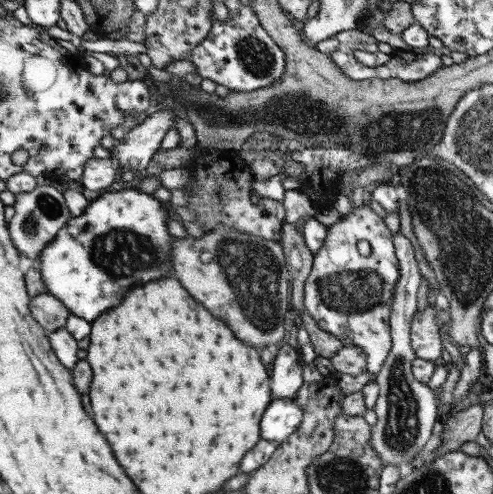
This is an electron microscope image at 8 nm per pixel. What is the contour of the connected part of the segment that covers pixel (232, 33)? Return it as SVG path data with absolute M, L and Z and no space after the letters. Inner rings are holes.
M240 4L237 12L229 10L227 14L228 19L225 22L218 21L215 15L211 16L209 32L183 59L194 64L195 73L202 79L209 78L232 92L262 90L276 82L284 70L283 51L261 28L250 6Z

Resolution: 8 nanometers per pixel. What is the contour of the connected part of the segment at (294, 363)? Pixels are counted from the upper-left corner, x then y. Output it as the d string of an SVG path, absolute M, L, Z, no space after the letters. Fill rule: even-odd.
M288 343L277 349L278 353L268 370L270 396L291 399L304 384L301 379L302 359L299 350Z

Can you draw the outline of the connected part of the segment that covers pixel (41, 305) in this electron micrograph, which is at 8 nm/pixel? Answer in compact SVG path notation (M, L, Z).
M47 292L31 297L28 307L31 317L33 317L46 332L64 327L65 318L70 314L59 299Z

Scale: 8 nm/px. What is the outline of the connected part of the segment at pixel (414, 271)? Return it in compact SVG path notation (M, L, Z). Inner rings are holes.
M399 230L392 235L394 256L398 261L399 278L393 291L391 313L389 313L389 334L391 338L390 351L387 353L381 370L376 374L374 382L378 387L378 395L373 404L376 423L371 426L371 447L381 459L383 467L392 464L399 468L401 463L410 463L413 457L425 446L425 442L431 436L431 426L437 416L435 404L435 392L426 384L419 383L411 375L411 360L415 358L409 344L409 331L413 313L415 313L415 292L421 284L414 249L407 238L404 238Z

